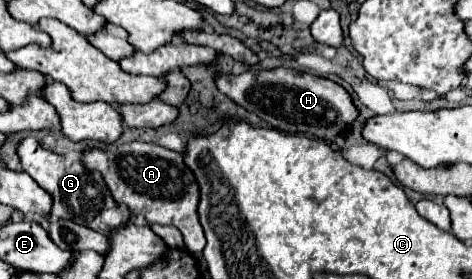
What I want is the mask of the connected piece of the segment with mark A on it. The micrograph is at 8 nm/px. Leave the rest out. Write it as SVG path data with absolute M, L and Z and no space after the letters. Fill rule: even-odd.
M126 143L110 151L90 149L84 153L84 165L90 171L98 171L118 205L126 205L132 215L142 213L146 221L158 225L176 227L186 241L190 253L200 253L206 245L202 225L198 221L198 199L200 187L194 173L186 167L184 155L170 151L156 143Z

